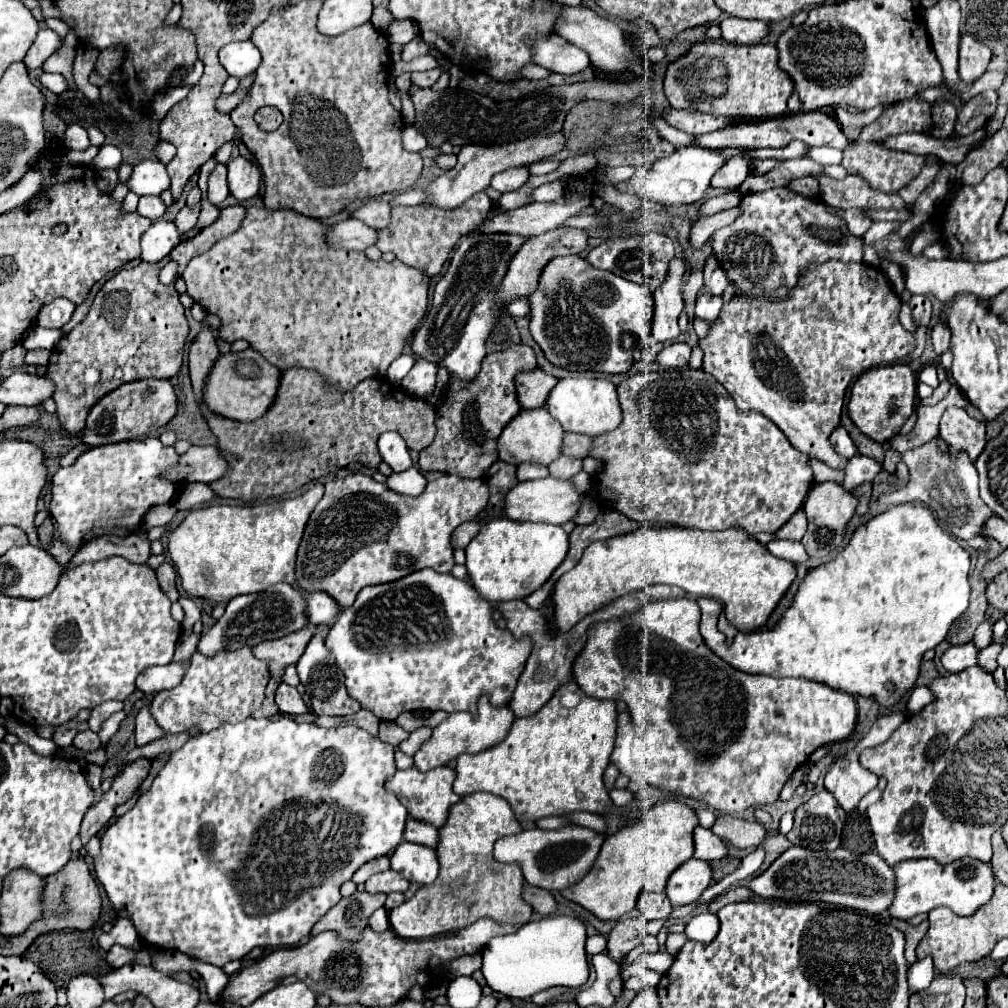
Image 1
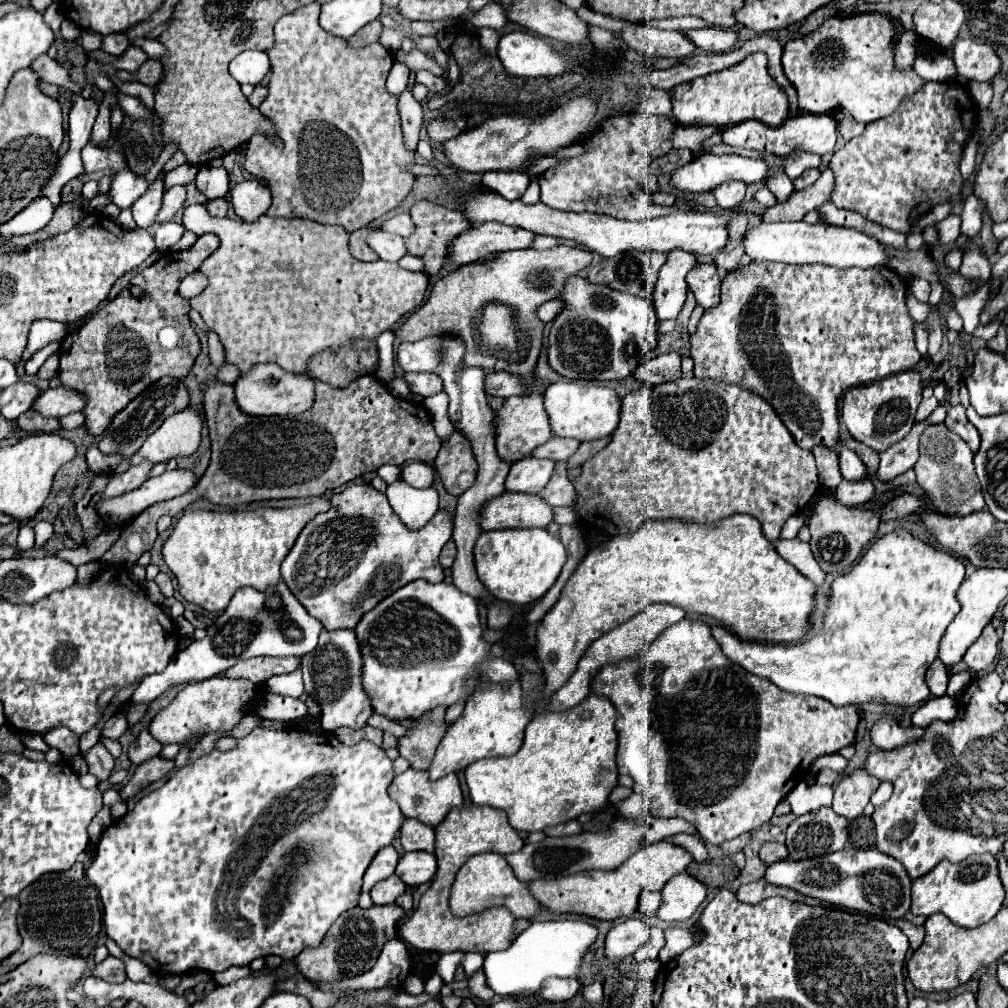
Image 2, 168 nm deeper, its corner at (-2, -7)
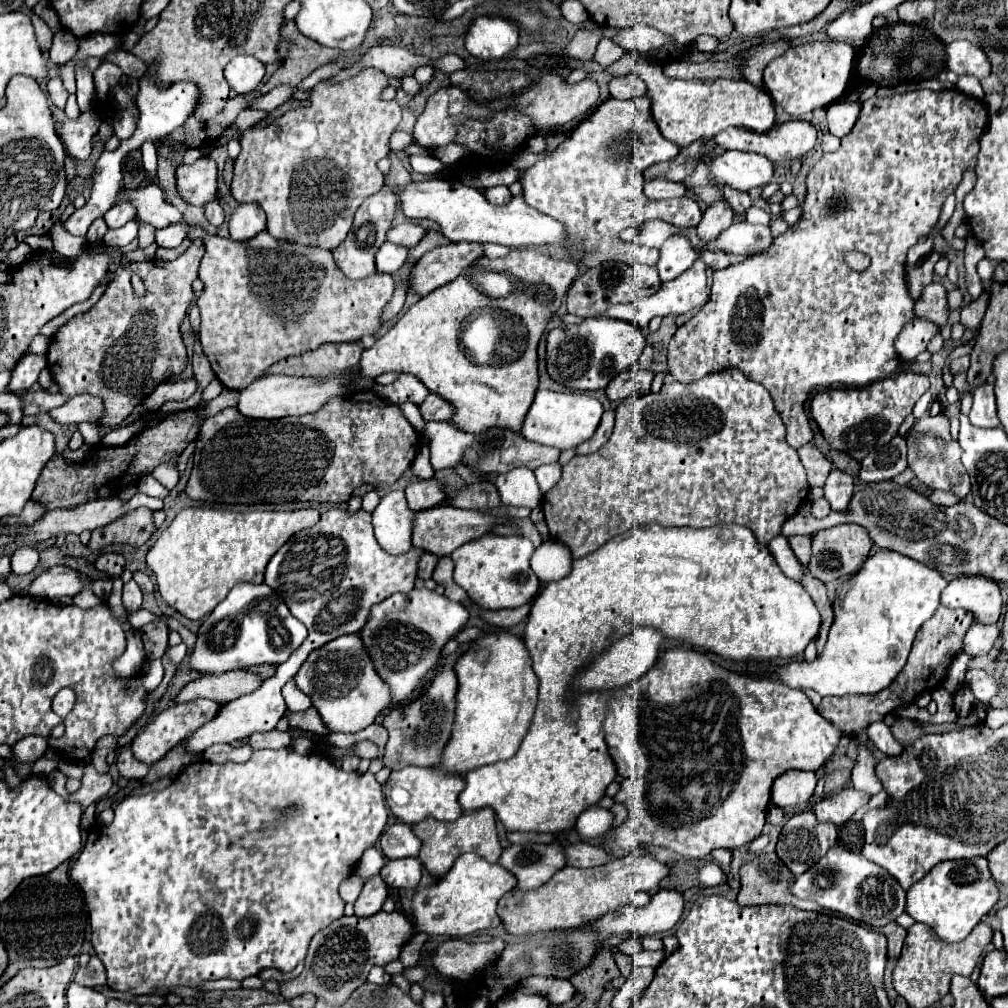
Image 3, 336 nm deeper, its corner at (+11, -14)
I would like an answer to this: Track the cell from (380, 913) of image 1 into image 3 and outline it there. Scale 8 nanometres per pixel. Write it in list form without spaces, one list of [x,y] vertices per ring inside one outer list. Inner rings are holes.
[[[373,966],[373,970],[369,972],[369,982],[373,982],[373,984],[389,984],[391,976],[381,966]]]

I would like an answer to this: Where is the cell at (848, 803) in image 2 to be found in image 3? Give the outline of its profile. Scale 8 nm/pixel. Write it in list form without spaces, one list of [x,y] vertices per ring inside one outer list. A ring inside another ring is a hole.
[[[845,788],[829,798],[819,800],[813,812],[819,822],[831,822],[835,826],[841,826],[851,820],[851,816],[865,804],[865,800],[867,800],[867,794],[853,788]]]

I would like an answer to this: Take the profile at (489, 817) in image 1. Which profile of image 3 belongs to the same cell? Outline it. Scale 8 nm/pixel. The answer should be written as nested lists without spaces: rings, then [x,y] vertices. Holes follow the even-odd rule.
[[[489,808],[461,814],[461,818],[455,822],[439,822],[435,818],[425,818],[423,822],[413,824],[411,828],[423,842],[423,846],[419,850],[419,860],[435,878],[445,876],[445,872],[453,866],[457,856],[461,856],[463,852],[475,852],[475,854],[483,856],[487,862],[497,862],[501,856],[501,846],[499,846],[497,834],[495,834],[497,832],[495,812],[491,812]]]

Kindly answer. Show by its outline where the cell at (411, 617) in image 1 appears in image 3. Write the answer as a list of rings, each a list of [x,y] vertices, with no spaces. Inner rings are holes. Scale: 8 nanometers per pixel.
[[[425,586],[413,588],[409,594],[393,594],[381,604],[373,606],[367,628],[361,630],[363,644],[367,646],[379,676],[391,686],[393,704],[409,702],[423,678],[435,670],[439,652],[465,626],[469,612],[463,604],[451,602],[447,596],[427,590]]]

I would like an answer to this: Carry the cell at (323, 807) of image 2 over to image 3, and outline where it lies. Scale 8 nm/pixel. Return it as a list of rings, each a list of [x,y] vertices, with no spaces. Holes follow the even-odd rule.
[[[291,748],[255,750],[253,758],[245,764],[211,764],[207,760],[199,760],[187,766],[169,788],[123,798],[123,802],[115,808],[115,820],[109,826],[91,828],[79,858],[69,870],[69,876],[81,886],[85,894],[91,922],[91,944],[95,948],[97,958],[107,970],[107,986],[113,990],[141,996],[171,986],[195,988],[207,980],[219,978],[243,980],[249,976],[257,976],[265,968],[291,972],[301,960],[305,960],[311,938],[319,930],[329,926],[333,920],[343,916],[345,902],[341,900],[337,888],[341,880],[355,870],[361,854],[377,842],[387,824],[387,818],[389,814],[385,806],[383,788],[371,772],[345,772],[341,768],[335,768],[321,754],[301,756]]]

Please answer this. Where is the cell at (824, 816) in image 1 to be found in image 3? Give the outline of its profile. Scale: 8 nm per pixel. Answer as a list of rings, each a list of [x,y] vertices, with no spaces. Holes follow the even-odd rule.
[[[811,810],[799,812],[791,816],[781,830],[777,856],[795,876],[799,876],[819,862],[835,842],[837,828],[833,824],[821,824]]]

